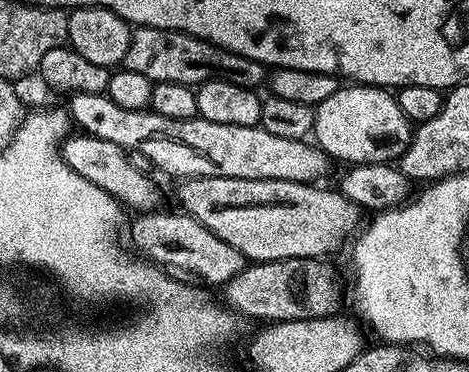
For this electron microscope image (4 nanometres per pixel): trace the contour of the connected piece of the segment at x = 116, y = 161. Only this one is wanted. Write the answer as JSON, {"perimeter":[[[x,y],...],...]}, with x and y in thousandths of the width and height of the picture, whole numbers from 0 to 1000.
{"perimeter":[[[179,355],[149,358],[132,379],[126,401],[130,425],[177,484],[194,484],[220,516],[228,516],[239,532],[249,535],[260,556],[284,562],[284,570],[318,570],[326,554],[326,478],[305,462],[294,462],[277,444],[269,403],[254,387],[237,387],[237,376],[205,371]]]}

